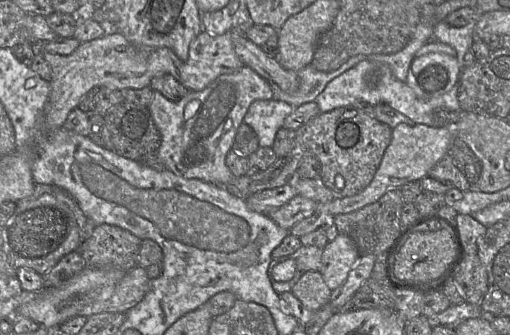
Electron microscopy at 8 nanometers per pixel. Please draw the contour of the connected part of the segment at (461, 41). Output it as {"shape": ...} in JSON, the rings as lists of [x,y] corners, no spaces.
{"shape":[[[444,20],[437,22],[433,28],[433,40],[448,44],[456,51],[456,59],[461,69],[464,67],[464,56],[474,42],[474,29],[477,21],[471,21],[462,27],[453,27]]]}

